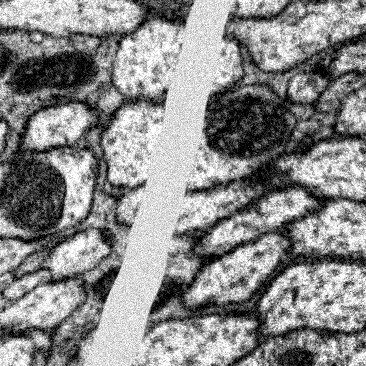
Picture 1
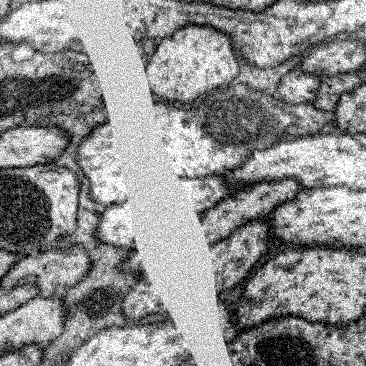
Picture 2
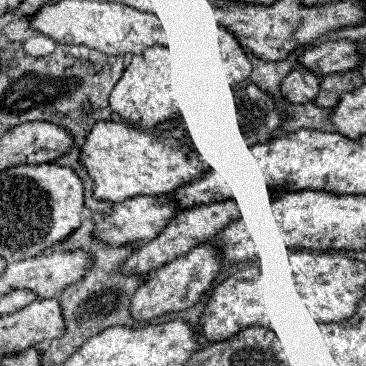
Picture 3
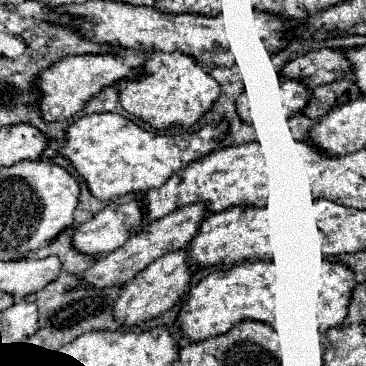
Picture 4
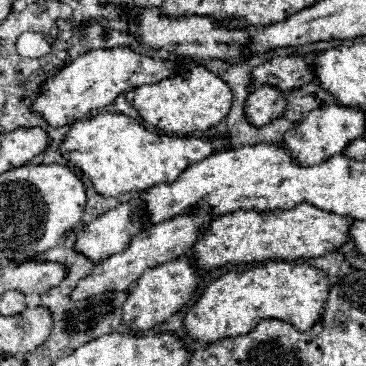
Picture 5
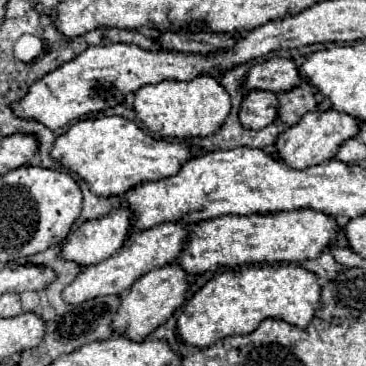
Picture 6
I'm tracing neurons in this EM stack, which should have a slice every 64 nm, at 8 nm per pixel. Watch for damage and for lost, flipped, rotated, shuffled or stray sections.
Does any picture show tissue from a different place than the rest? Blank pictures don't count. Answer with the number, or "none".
none

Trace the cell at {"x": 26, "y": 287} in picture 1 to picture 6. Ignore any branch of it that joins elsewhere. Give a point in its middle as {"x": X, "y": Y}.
{"x": 9, "y": 306}

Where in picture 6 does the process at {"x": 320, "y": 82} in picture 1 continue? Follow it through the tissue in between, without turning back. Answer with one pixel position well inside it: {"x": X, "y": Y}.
{"x": 261, "y": 108}

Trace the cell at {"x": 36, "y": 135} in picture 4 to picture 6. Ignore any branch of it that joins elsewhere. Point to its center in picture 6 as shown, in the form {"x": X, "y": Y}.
{"x": 4, "y": 154}

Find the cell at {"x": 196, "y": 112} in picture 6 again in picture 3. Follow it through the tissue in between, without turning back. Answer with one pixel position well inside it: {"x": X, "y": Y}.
{"x": 159, "y": 82}

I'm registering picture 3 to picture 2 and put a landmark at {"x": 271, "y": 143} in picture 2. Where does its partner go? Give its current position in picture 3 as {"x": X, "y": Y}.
{"x": 277, "y": 138}

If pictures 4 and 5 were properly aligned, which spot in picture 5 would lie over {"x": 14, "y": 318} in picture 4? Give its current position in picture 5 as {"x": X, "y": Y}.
{"x": 36, "y": 316}

